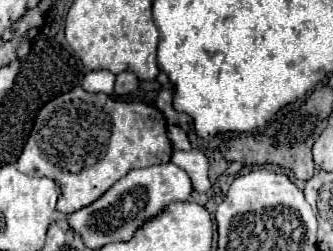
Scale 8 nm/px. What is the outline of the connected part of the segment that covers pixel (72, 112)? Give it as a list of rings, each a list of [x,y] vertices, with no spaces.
[[[77,86],[71,92],[47,102],[39,110],[23,154],[17,160],[17,168],[27,176],[49,176],[51,180],[55,180],[55,184],[61,188],[57,210],[61,214],[71,214],[95,202],[129,170],[169,162],[171,152],[173,150],[167,140],[167,122],[157,108],[147,104],[119,102],[109,98],[107,94],[89,94],[81,86]]]

